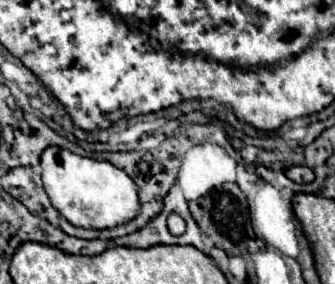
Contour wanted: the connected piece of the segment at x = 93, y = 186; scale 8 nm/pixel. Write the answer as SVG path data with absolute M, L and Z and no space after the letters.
M52 146L46 148L40 164L46 196L50 198L52 206L74 226L96 230L114 228L130 222L140 210L134 180L110 162L96 162L92 158L82 158L64 148Z

